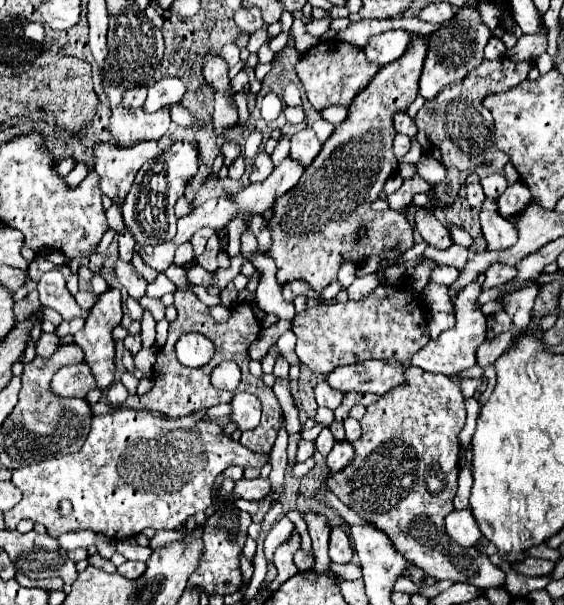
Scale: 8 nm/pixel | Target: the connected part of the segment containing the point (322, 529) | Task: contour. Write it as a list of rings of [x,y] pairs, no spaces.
[[[308,511],[302,515],[306,525],[308,525],[308,533],[310,533],[310,539],[312,539],[312,549],[314,549],[314,555],[316,555],[316,565],[314,565],[314,571],[316,573],[324,573],[324,575],[330,575],[330,577],[336,577],[328,571],[328,565],[330,565],[330,557],[328,557],[328,535],[330,535],[330,523],[324,515],[316,513],[316,511]]]

